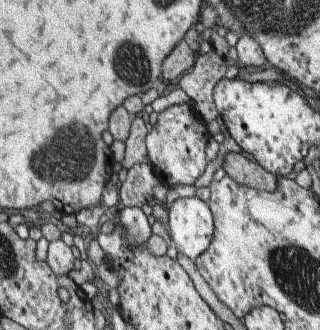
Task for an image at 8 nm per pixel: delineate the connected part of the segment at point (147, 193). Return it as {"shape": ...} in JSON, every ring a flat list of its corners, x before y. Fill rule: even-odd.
{"shape":[[134,164,126,180,118,187,120,202,126,207,141,207,154,201,154,188,160,180,154,174,151,164]]}

